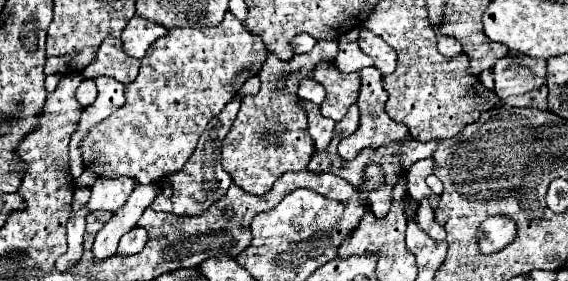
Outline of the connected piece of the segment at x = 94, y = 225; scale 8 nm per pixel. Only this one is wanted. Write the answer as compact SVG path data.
M101 210L87 214L87 230L85 230L85 242L83 242L85 250L91 250L95 234L111 220L111 216L113 216L113 212L101 212Z

